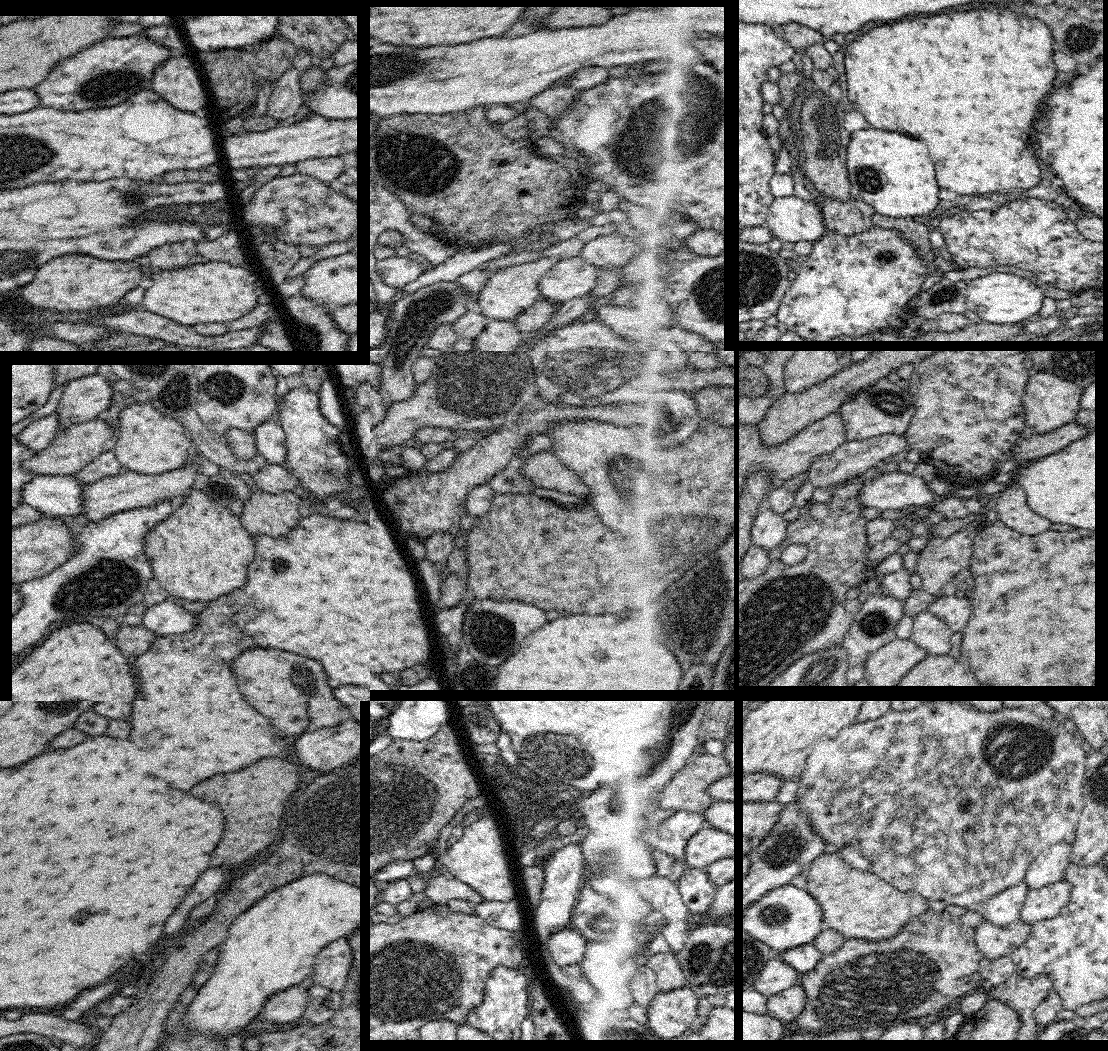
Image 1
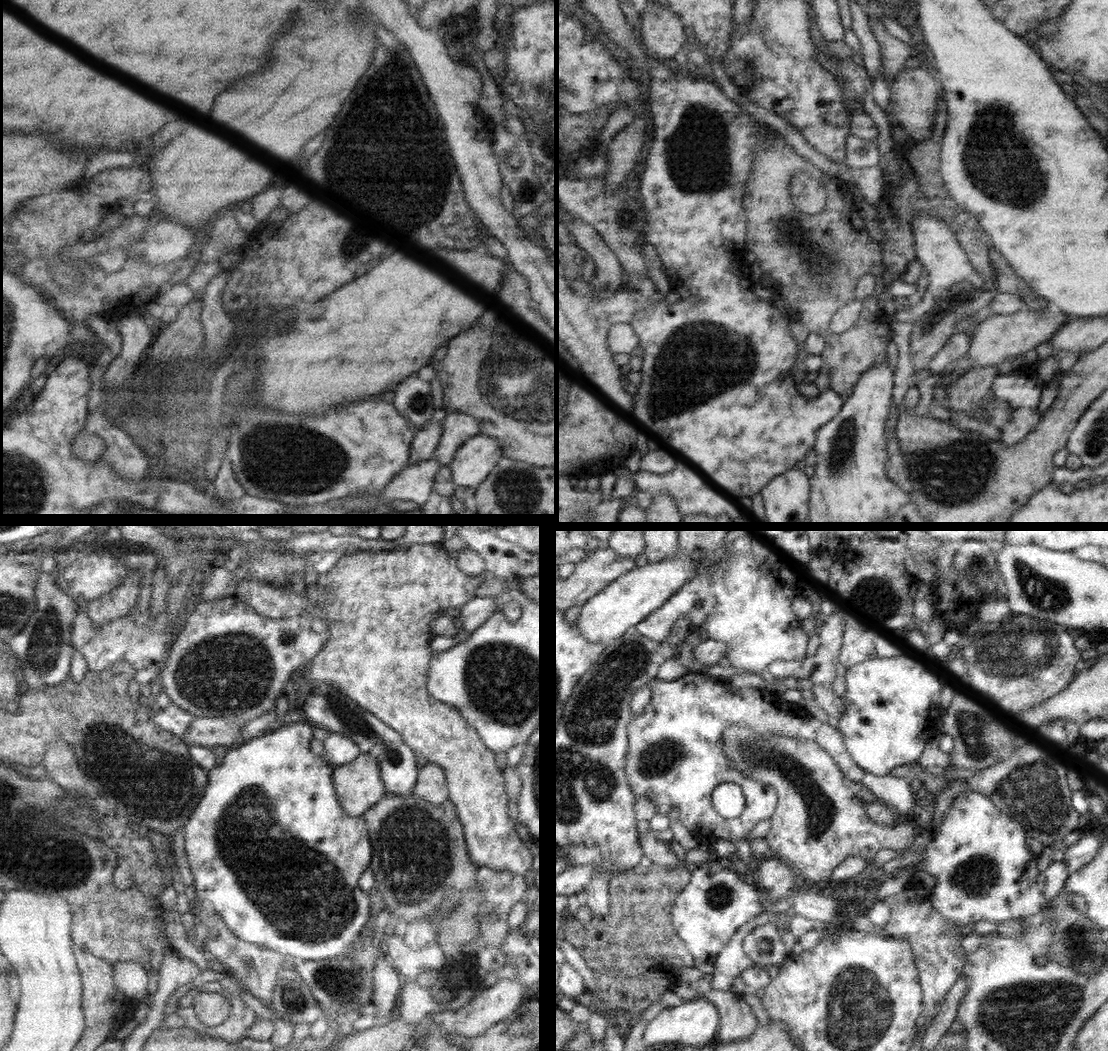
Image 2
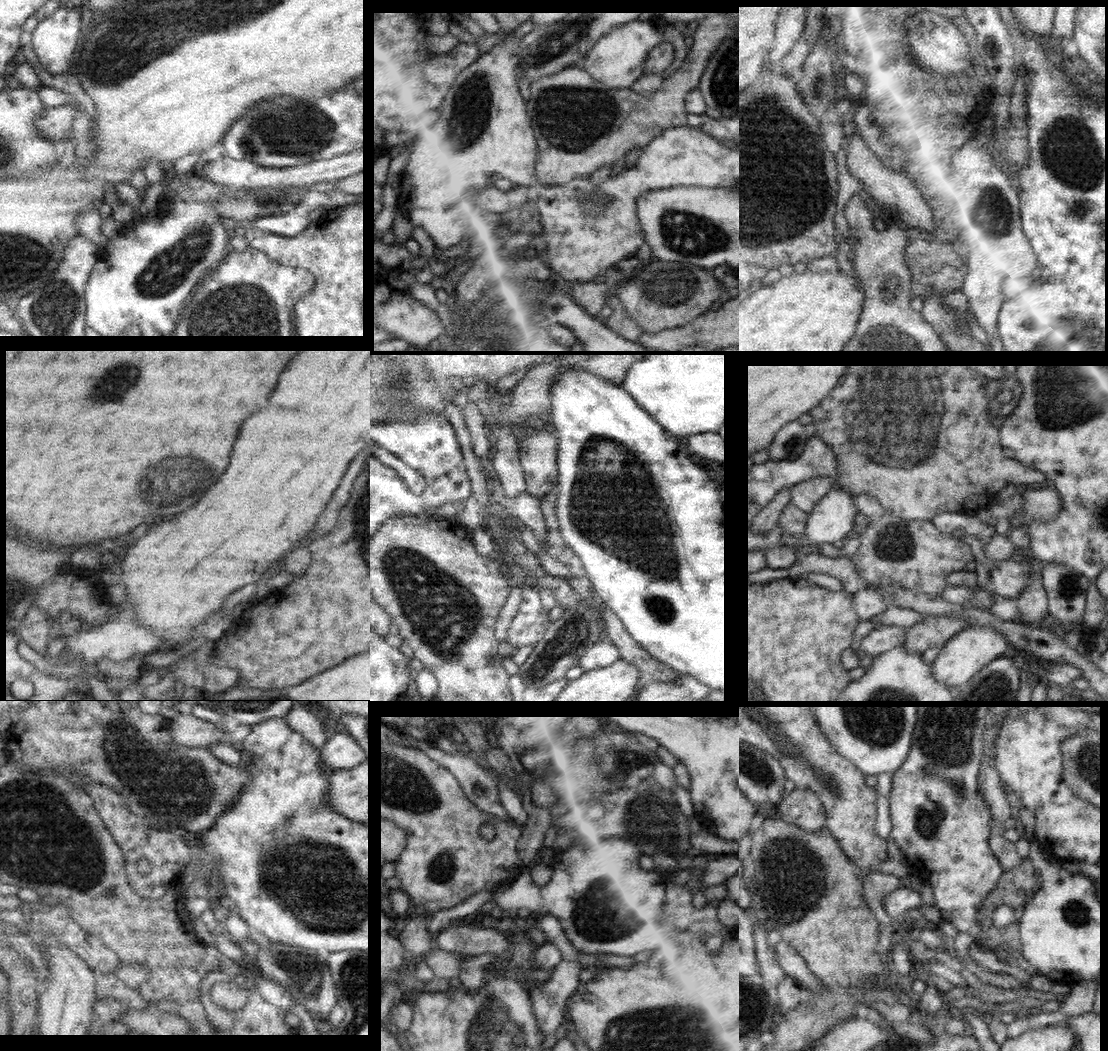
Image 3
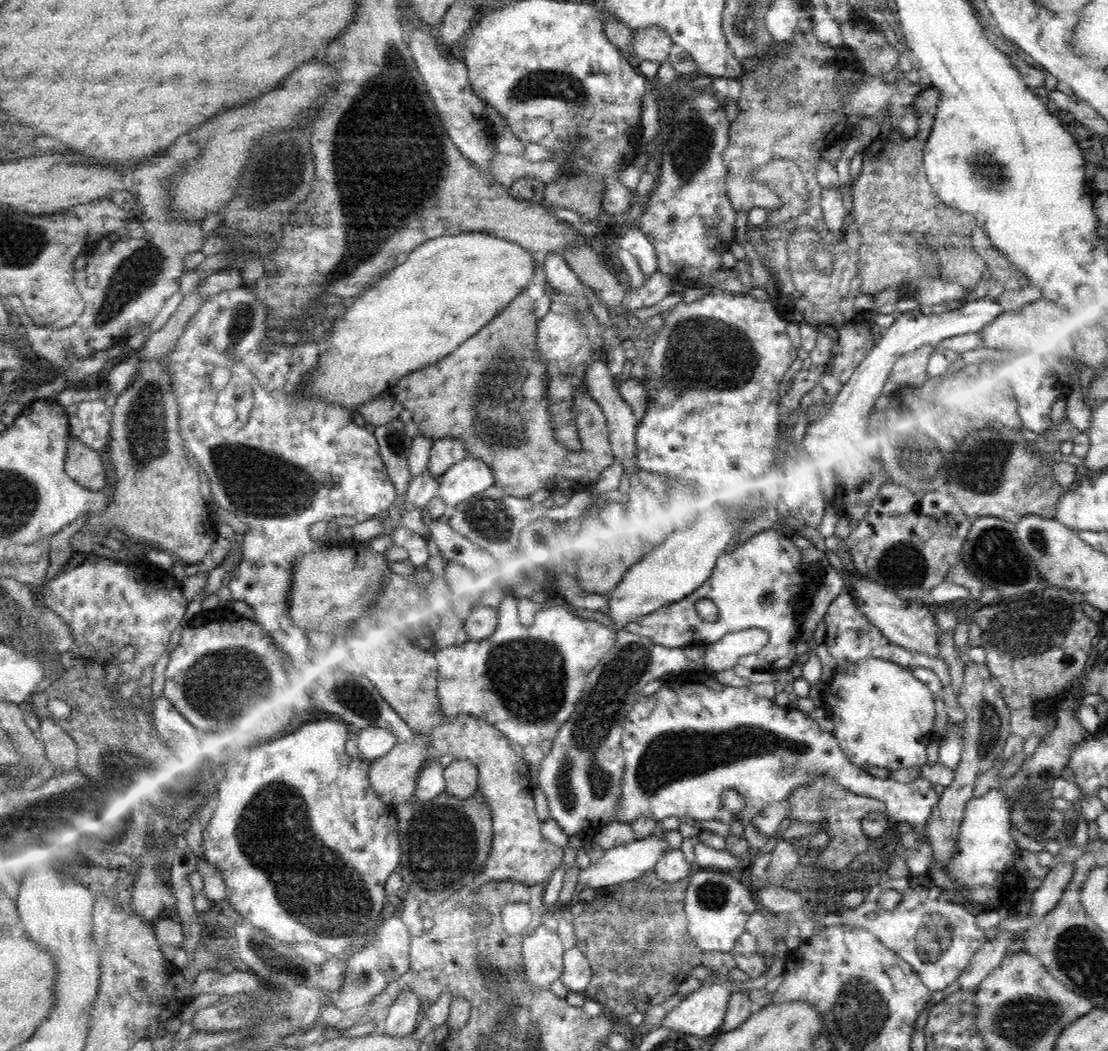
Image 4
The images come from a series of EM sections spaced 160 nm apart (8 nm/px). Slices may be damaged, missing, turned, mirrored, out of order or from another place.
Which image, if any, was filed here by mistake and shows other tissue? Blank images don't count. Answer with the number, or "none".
1

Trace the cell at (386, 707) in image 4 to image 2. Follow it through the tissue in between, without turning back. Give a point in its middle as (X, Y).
(326, 706)

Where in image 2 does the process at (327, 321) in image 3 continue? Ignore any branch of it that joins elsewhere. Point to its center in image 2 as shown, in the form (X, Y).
(381, 609)

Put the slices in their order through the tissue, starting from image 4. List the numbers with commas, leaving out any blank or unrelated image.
4, 2, 3

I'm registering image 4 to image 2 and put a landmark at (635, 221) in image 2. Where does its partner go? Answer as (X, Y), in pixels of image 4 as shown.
(632, 213)

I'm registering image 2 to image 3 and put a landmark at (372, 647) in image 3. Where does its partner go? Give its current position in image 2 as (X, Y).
(757, 308)

